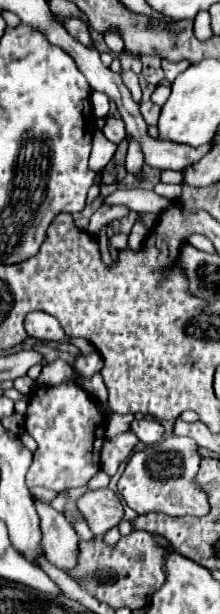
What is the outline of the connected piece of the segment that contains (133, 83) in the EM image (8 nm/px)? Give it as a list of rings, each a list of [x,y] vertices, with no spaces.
[[[132,70],[128,73],[122,73],[122,80],[132,94],[132,98],[136,103],[140,104],[142,98],[142,90],[139,84],[139,77],[136,77]]]

